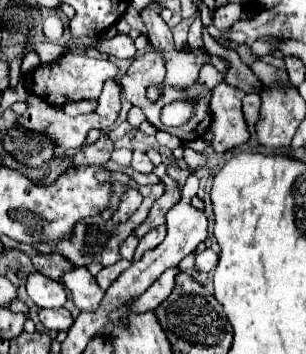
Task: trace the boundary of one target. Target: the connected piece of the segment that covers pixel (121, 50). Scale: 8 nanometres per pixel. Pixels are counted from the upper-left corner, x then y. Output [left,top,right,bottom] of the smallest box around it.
[98,34,136,60]

